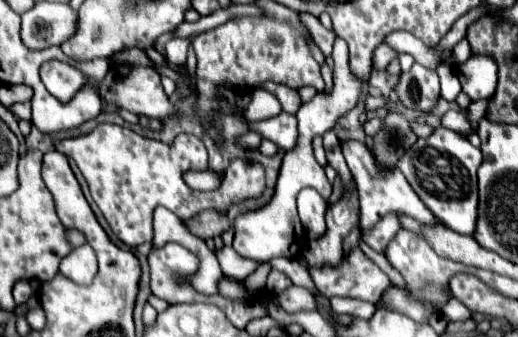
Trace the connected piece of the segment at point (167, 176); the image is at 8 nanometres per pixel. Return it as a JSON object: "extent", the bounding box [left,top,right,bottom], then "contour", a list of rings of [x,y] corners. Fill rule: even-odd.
{"extent":[54,124,264,246],"contour":[[[98,124],[92,132],[76,138],[54,140],[54,150],[72,158],[90,186],[90,194],[110,224],[112,232],[128,246],[152,242],[152,214],[156,206],[172,210],[186,220],[198,210],[216,208],[226,212],[230,204],[260,196],[264,190],[264,168],[246,160],[232,160],[224,182],[212,192],[196,192],[182,180],[186,170],[206,170],[208,158],[204,144],[192,134],[180,134],[174,146],[144,138],[116,124]]]}

